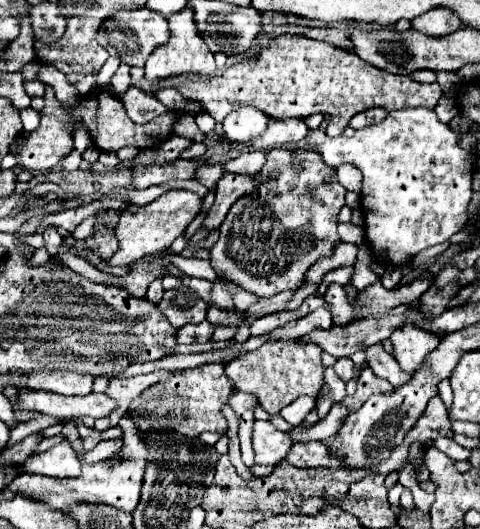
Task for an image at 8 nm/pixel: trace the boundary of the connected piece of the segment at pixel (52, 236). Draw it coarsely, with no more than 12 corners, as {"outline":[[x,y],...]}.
{"outline":[[48,225],[42,233],[46,249],[56,255],[56,247],[62,243],[62,235],[56,225]]}

